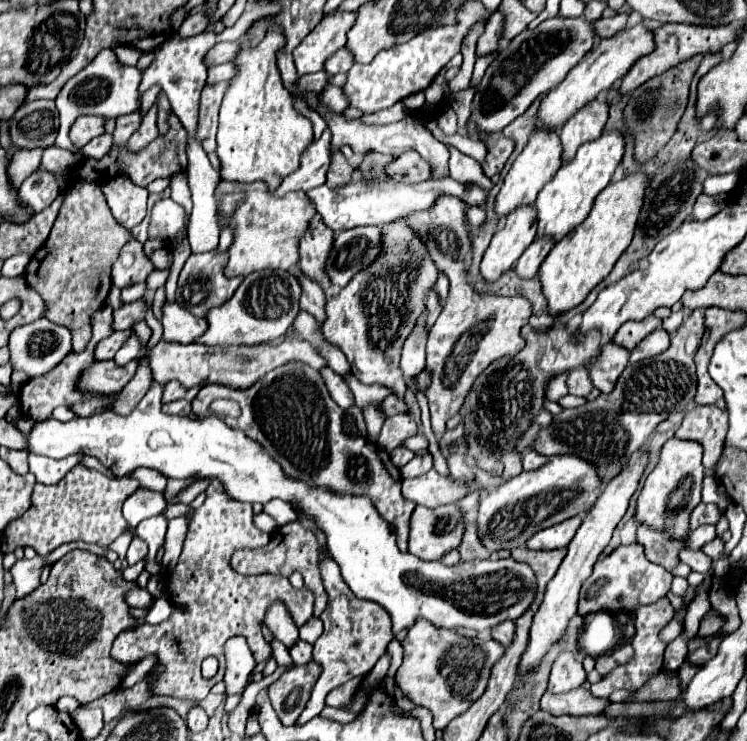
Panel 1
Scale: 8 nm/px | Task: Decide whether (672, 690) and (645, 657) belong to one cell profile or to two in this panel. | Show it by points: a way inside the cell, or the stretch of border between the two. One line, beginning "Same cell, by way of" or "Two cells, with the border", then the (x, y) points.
Two cells, with the border (609, 698), (613, 692), (619, 689), (640, 690), (651, 678), (654, 678), (654, 676), (664, 670)

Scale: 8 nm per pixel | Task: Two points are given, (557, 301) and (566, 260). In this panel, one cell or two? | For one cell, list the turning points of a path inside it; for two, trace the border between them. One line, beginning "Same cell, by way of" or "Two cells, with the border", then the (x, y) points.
Same cell, by way of (571, 282)

